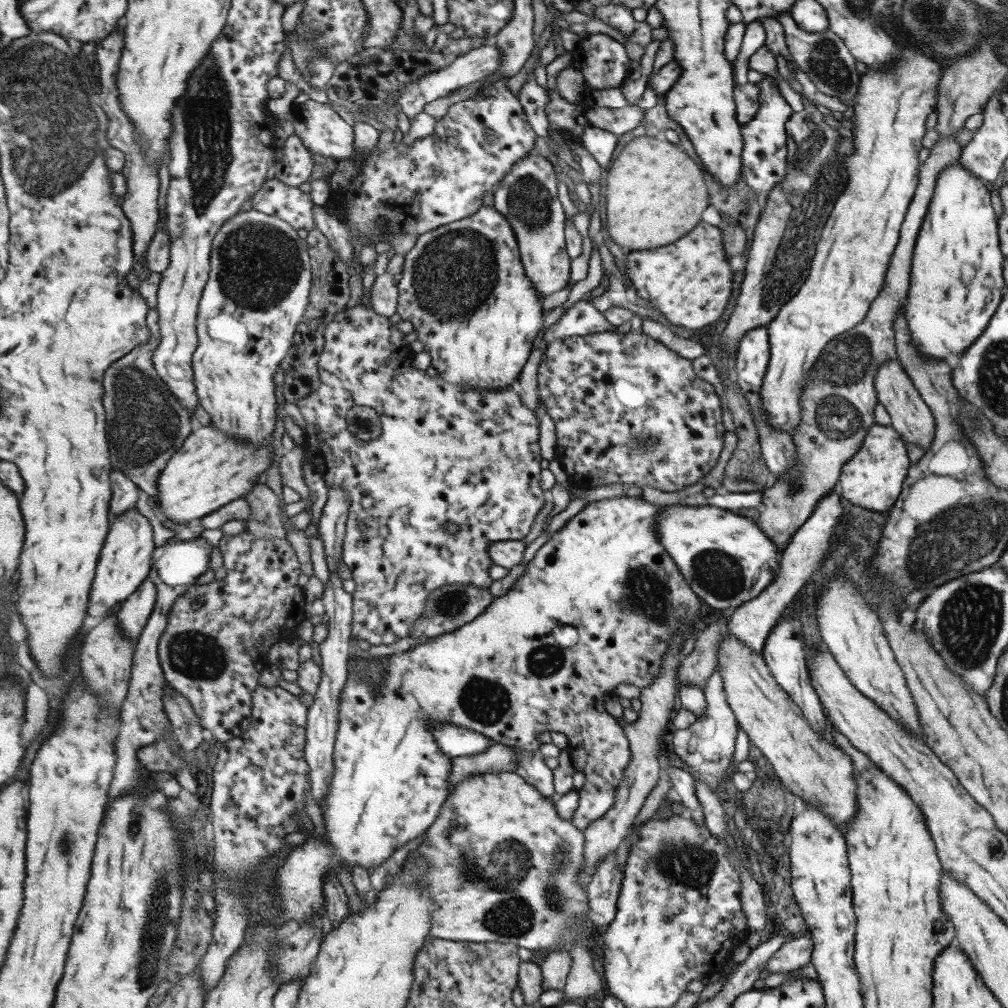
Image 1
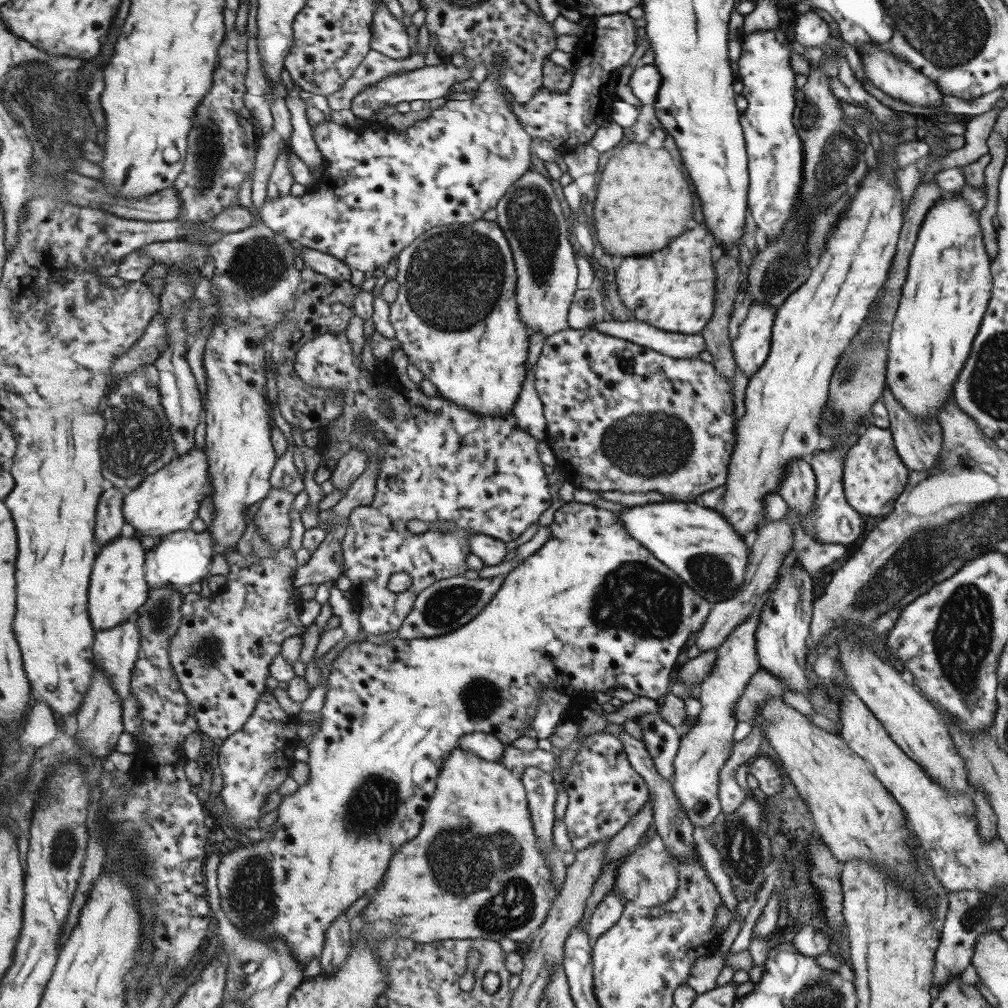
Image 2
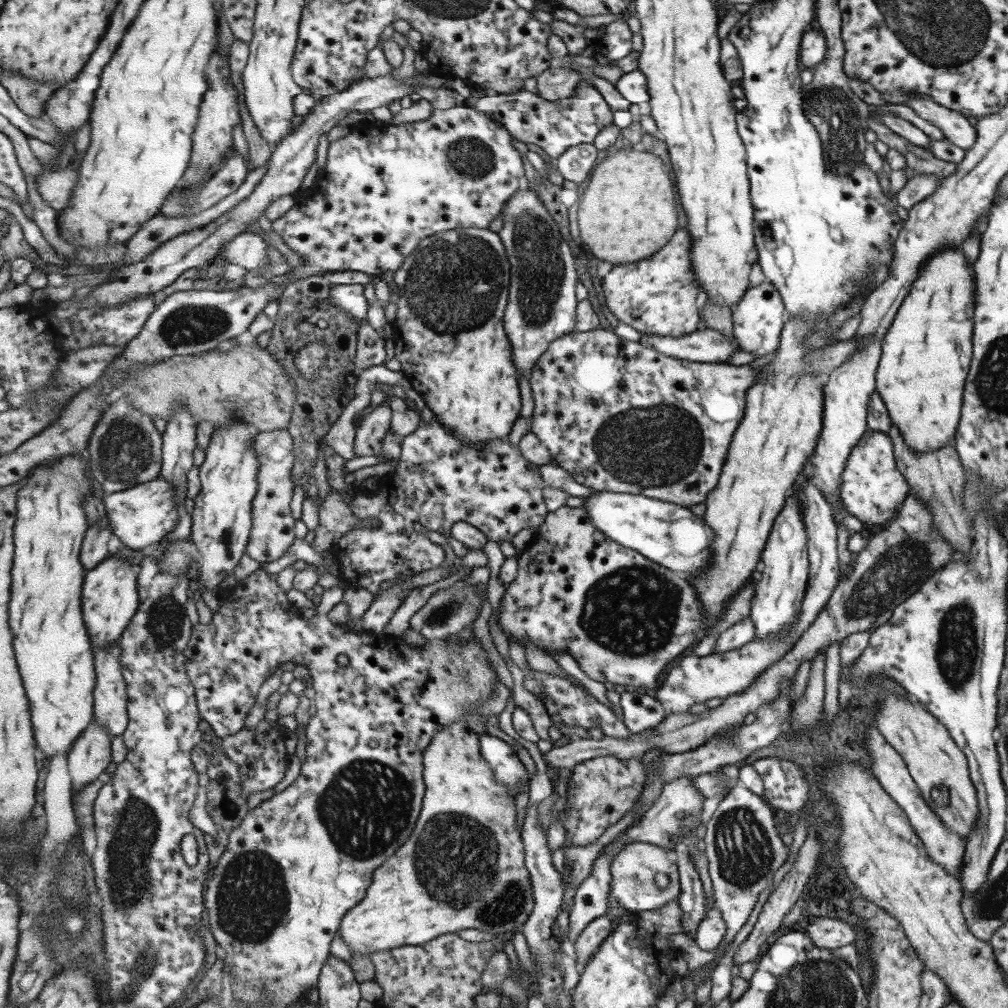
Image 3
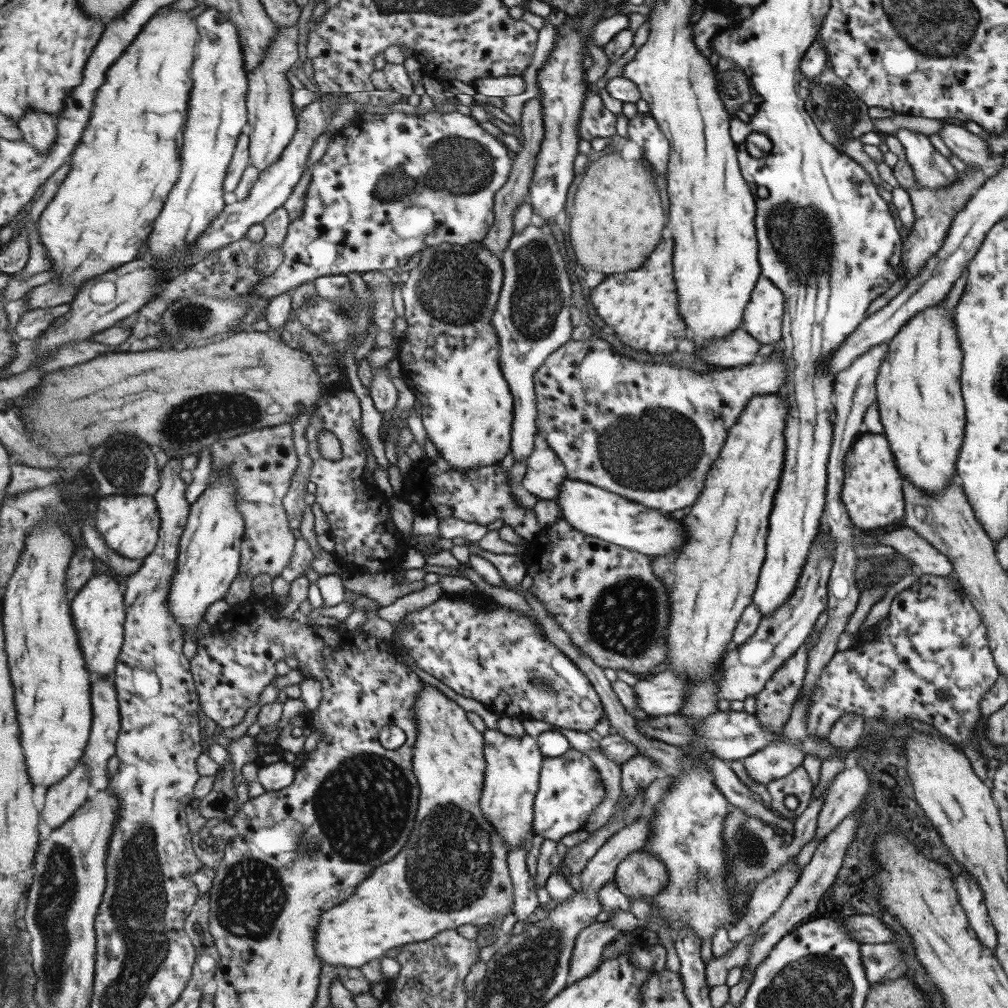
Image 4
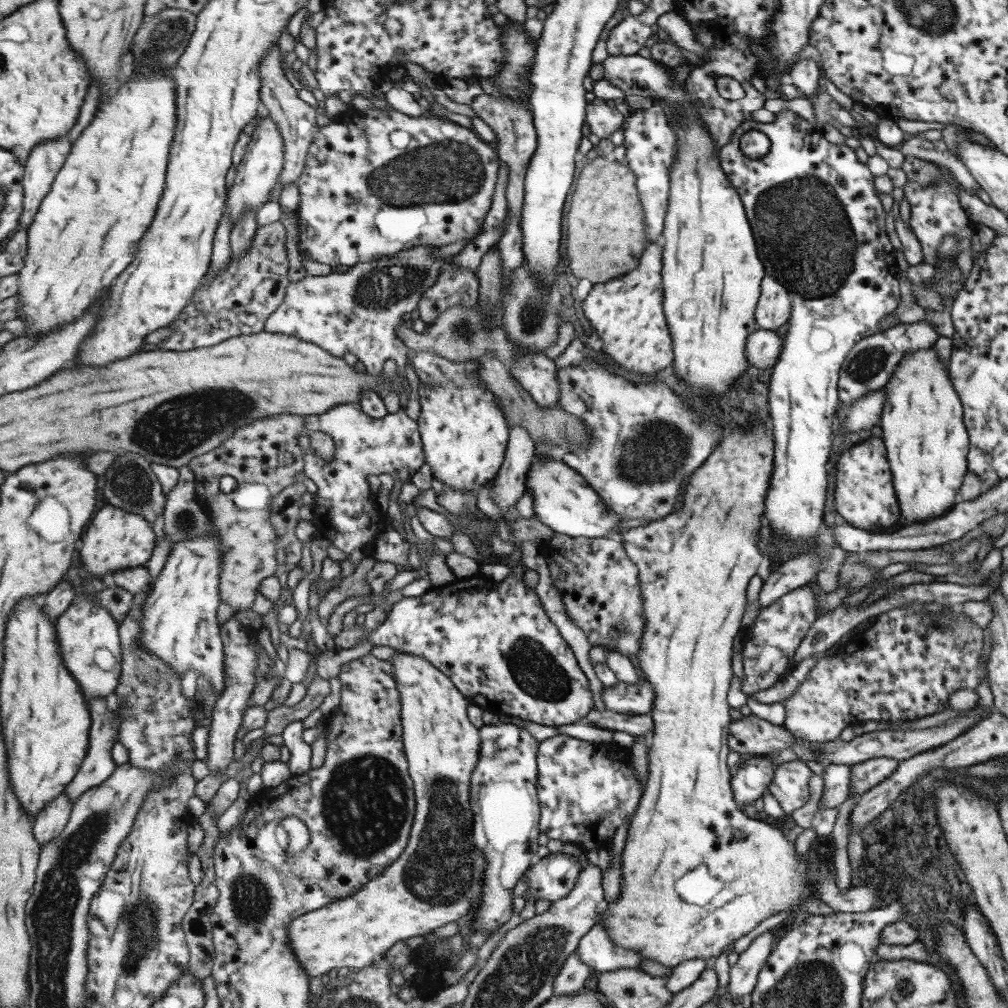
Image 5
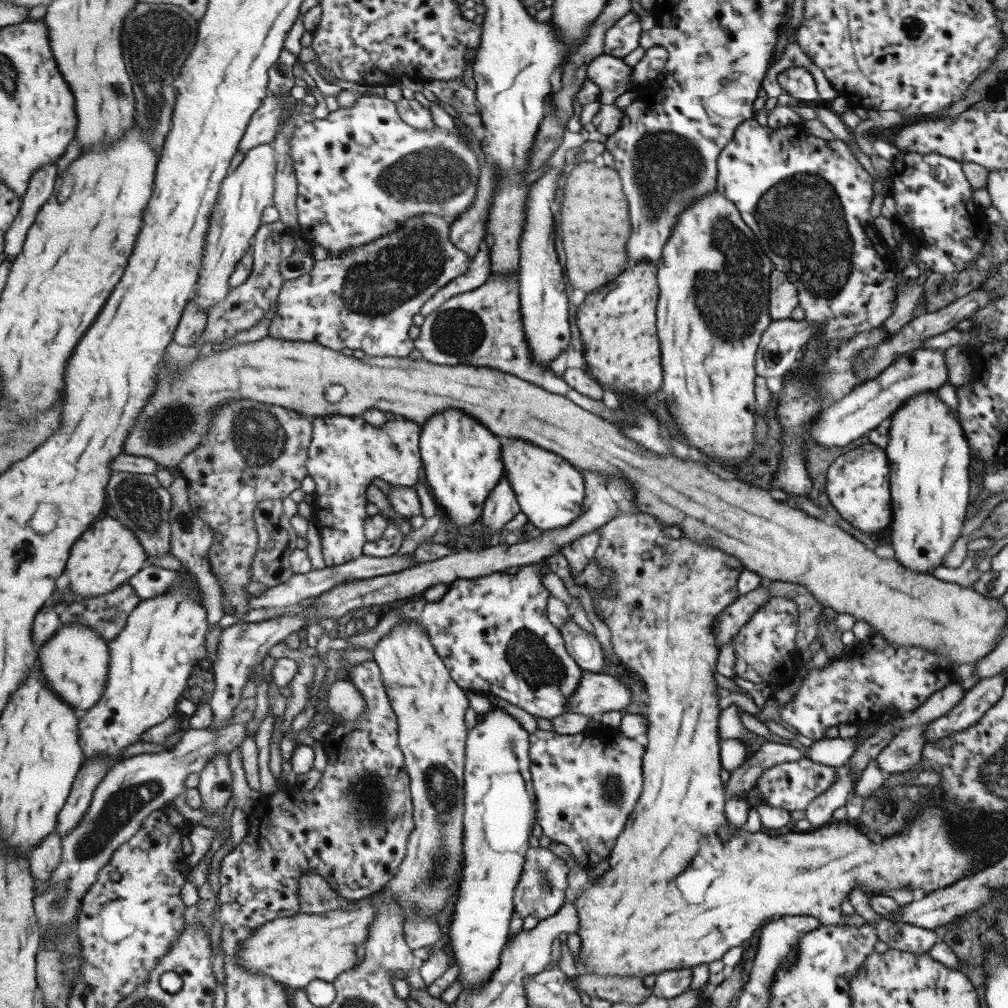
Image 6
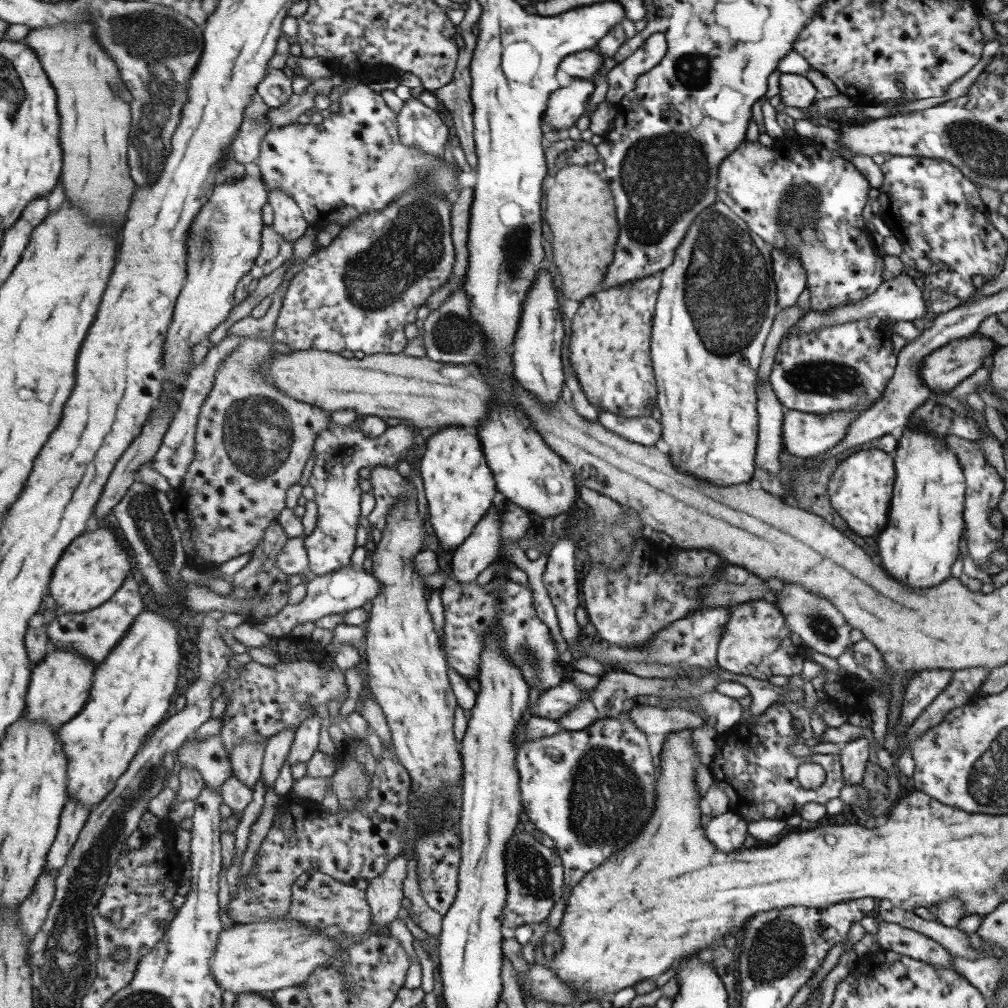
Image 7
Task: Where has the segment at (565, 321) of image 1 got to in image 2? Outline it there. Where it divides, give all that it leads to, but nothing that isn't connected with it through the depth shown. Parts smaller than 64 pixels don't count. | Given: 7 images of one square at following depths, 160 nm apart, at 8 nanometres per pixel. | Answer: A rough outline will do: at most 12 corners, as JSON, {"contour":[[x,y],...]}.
{"contour":[[605,319],[589,329],[673,358],[696,358],[700,333],[659,330],[643,321]]}

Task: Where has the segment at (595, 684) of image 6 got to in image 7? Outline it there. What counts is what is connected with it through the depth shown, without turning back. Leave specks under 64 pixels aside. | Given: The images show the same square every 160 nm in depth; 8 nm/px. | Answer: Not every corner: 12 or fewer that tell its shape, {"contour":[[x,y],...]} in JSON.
{"contour":[[571,680],[541,693],[531,716],[559,720],[579,704]]}

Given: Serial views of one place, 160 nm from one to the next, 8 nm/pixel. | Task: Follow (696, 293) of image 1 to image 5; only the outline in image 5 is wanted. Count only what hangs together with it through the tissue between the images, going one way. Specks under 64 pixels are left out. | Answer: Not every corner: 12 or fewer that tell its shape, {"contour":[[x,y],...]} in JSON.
{"contour":[[661,246],[581,303],[613,364],[672,364]]}

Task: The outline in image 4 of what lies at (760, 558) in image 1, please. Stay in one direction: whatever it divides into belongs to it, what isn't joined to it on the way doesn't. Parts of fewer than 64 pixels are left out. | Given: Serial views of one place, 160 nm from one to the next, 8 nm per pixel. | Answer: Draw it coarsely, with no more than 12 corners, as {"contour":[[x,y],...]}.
{"contour":[[565,477],[573,531],[649,558],[686,543],[679,521]]}

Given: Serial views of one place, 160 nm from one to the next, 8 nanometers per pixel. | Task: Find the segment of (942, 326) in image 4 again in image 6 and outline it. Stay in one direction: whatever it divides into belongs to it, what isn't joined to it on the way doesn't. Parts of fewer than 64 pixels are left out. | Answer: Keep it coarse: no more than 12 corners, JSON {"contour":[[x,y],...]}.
{"contour":[[937,390],[889,416],[893,558],[941,566],[973,493]]}

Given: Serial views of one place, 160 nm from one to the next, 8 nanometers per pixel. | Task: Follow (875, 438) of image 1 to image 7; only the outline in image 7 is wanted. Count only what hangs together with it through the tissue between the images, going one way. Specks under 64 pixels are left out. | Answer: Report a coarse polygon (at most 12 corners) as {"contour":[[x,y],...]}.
{"contour":[[871,448],[830,476],[833,510],[859,537],[887,525],[895,471]]}

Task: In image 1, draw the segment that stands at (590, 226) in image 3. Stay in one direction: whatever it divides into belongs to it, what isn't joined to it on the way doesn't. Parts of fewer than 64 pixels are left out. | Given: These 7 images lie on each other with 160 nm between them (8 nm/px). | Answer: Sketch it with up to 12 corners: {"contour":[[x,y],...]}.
{"contour":[[651,132],[605,170],[605,228],[629,251],[685,236],[702,167]]}

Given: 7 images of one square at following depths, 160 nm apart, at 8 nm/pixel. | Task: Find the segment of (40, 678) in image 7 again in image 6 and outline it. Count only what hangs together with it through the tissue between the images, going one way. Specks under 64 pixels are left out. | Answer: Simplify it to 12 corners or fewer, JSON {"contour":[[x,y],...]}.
{"contour":[[74,622],[38,653],[55,694],[80,713],[108,684],[100,632]]}

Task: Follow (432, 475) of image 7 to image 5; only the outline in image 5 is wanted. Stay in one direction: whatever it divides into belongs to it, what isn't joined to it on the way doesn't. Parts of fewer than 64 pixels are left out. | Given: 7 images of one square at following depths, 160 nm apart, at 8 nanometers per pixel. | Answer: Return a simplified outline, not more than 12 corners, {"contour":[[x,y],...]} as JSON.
{"contour":[[412,349],[432,475],[483,488],[511,425],[478,376]]}

